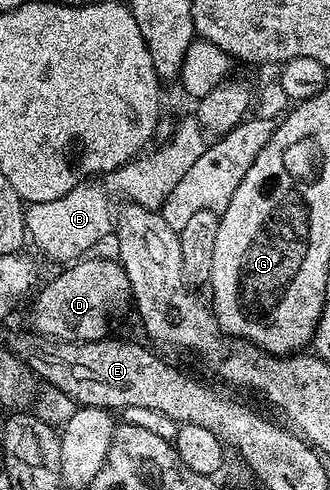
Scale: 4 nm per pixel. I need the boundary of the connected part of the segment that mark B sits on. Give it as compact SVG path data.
M78 185L70 189L62 197L45 203L30 203L24 208L24 224L28 230L27 238L44 255L57 259L60 265L68 265L81 257L87 256L91 247L96 247L104 238L111 236L114 231L114 209L108 204L108 195L100 187L84 187Z

